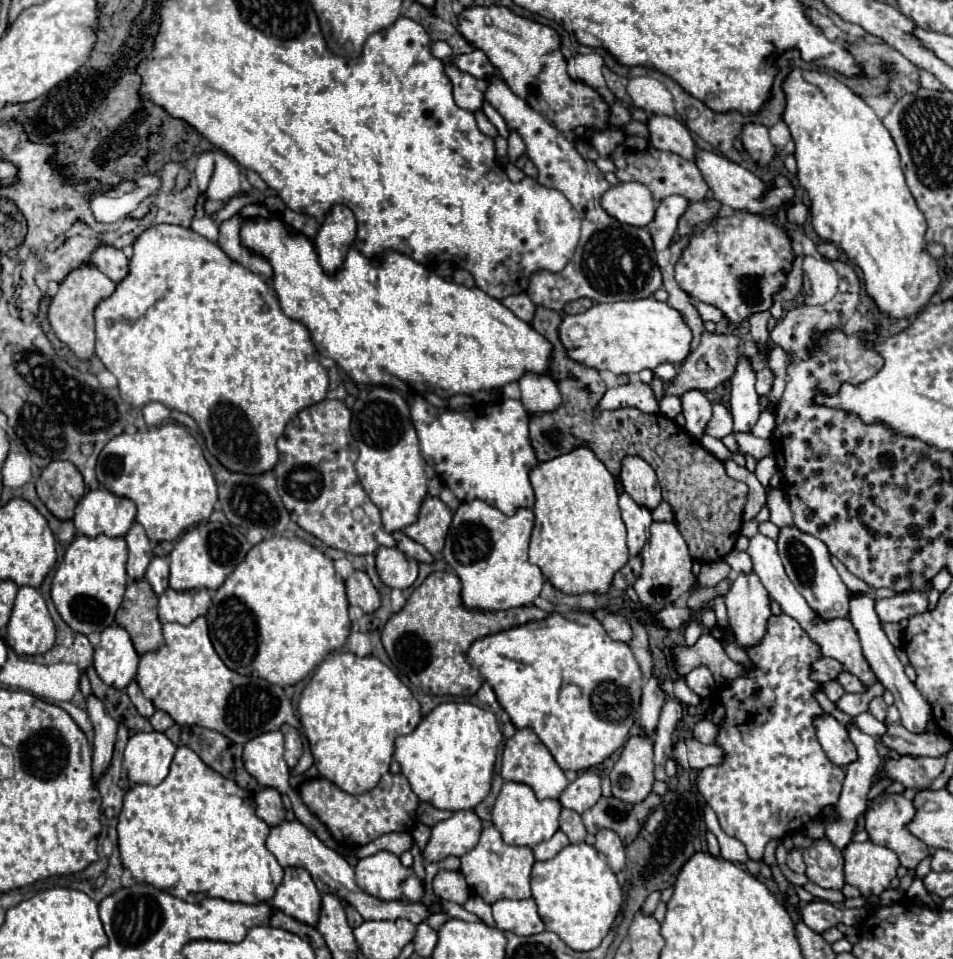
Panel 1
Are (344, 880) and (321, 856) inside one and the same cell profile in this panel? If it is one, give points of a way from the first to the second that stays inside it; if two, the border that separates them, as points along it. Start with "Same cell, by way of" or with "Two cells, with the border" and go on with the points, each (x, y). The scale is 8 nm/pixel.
Same cell, by way of (343, 873)

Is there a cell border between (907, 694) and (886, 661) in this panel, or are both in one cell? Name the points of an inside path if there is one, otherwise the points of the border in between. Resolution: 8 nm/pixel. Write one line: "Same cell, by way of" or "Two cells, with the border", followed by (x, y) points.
Same cell, by way of (898, 676)

